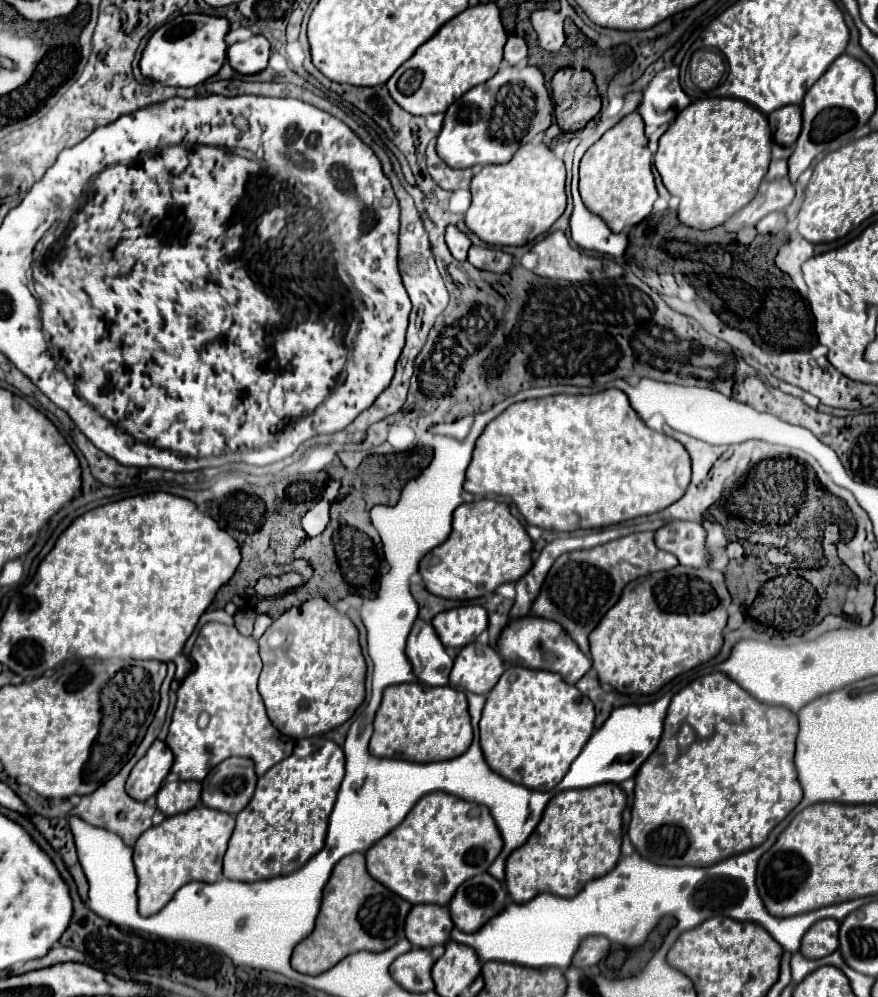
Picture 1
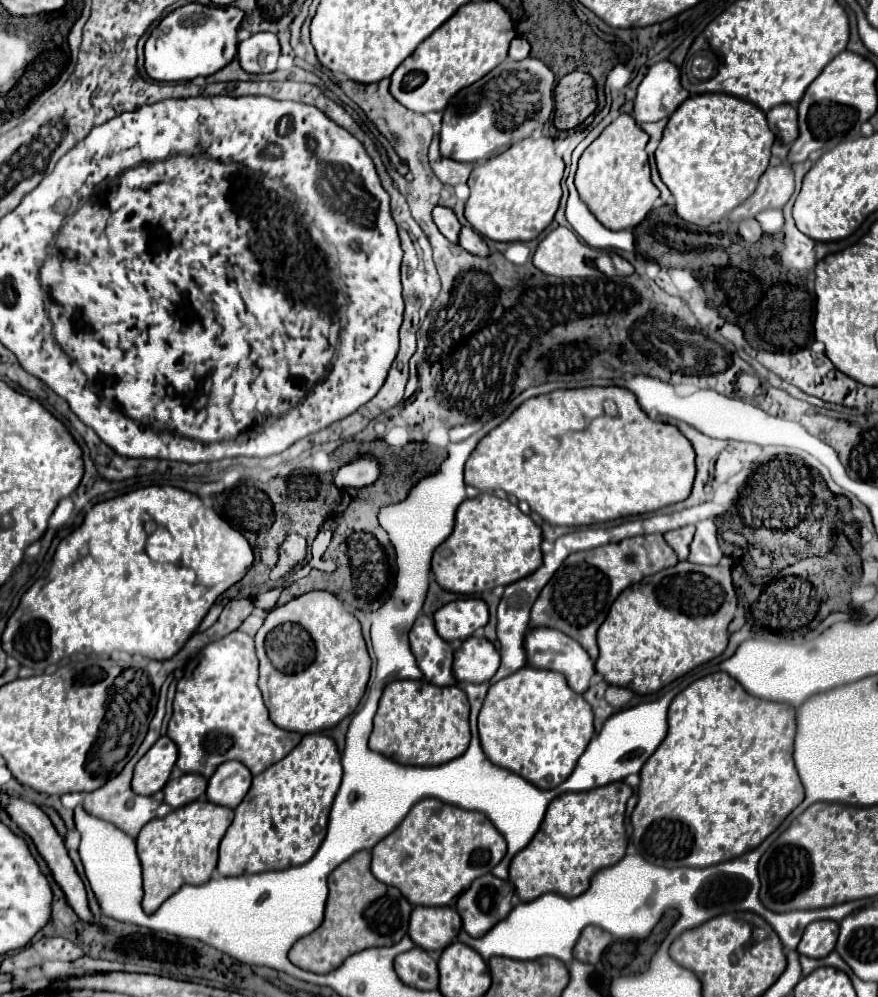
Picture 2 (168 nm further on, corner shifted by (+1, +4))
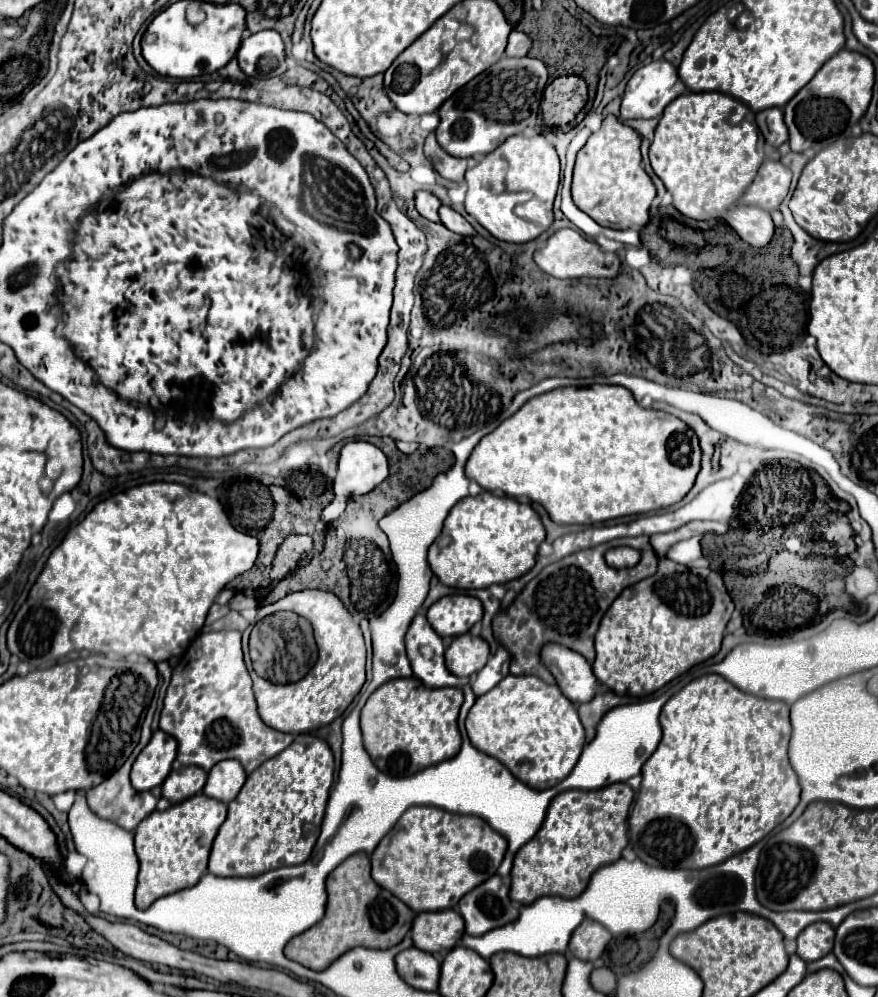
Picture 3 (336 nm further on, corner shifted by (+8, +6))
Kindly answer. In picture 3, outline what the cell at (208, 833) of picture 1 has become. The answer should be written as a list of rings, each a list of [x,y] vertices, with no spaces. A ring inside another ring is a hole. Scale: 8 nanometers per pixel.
[[[203,793],[175,803],[165,811],[153,811],[135,829],[135,853],[139,857],[139,885],[135,891],[137,909],[147,909],[153,901],[173,891],[193,887],[207,871],[207,859],[219,825],[227,817],[227,805]]]

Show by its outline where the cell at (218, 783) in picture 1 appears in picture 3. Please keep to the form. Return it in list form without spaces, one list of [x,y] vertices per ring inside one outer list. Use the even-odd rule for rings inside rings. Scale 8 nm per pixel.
[[[233,759],[221,761],[213,765],[213,769],[207,773],[207,783],[203,787],[203,793],[217,801],[231,803],[239,795],[245,779],[247,779],[247,773],[245,769],[241,769],[239,761],[233,761]]]

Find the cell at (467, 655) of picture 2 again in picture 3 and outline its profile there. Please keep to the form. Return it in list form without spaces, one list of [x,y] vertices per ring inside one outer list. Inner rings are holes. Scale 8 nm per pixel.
[[[463,633],[453,639],[445,651],[445,665],[457,677],[471,677],[479,673],[489,657],[489,645],[483,637]]]

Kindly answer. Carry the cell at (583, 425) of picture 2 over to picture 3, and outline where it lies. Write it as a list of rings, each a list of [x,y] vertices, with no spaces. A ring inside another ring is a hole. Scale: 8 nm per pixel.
[[[591,385],[561,387],[529,399],[515,415],[477,443],[467,459],[465,475],[484,490],[500,490],[509,497],[525,495],[543,505],[555,523],[591,525],[679,503],[693,487],[699,465],[697,435],[683,421],[663,411],[639,407],[625,387]]]

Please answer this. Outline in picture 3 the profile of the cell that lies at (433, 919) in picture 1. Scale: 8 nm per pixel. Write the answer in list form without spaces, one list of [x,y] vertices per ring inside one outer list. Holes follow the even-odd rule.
[[[453,909],[417,913],[411,925],[413,945],[427,953],[449,951],[459,945],[465,931],[461,915]]]

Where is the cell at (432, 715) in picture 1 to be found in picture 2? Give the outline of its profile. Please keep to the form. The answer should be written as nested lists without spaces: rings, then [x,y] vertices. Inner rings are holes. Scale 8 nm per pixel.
[[[424,679],[392,681],[382,693],[380,707],[374,717],[370,749],[400,765],[442,765],[444,761],[460,757],[468,749],[468,713],[468,697],[456,685],[438,687]]]

